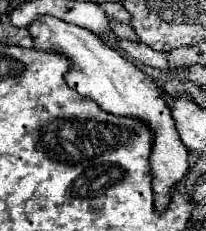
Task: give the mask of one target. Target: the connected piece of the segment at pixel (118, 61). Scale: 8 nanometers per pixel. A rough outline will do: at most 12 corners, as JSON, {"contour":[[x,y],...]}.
{"contour":[[42,16],[34,48],[66,84],[152,128],[156,212],[190,168],[162,88],[94,32]]}

